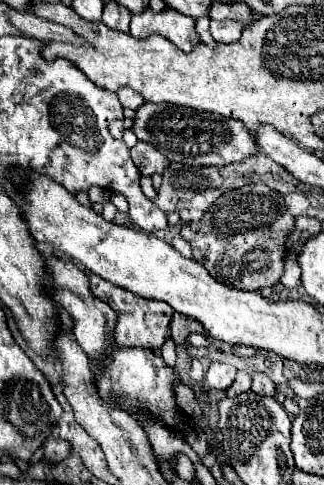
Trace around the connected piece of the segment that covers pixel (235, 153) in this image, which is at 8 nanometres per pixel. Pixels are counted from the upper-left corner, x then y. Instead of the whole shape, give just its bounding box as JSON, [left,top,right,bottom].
[132,103,258,167]

